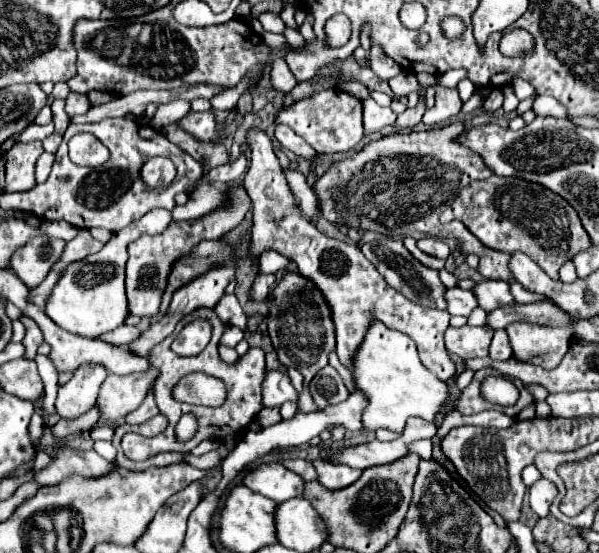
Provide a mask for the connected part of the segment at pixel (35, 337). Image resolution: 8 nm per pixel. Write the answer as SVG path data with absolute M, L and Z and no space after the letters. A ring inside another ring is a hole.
M21 316L19 320L25 324L25 328L27 328L27 334L25 334L25 338L23 338L23 346L25 346L24 358L33 360L37 355L37 349L41 344L41 332L37 330L37 324L33 322L33 320L29 320L28 316Z

